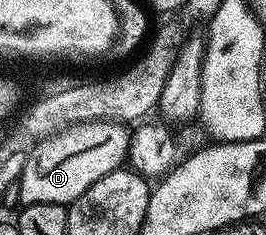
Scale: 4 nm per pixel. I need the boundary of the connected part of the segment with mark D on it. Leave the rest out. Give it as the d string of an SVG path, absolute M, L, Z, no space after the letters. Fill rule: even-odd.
M86 120L81 124L69 124L48 135L44 140L39 140L37 144L33 144L27 153L18 181L20 204L54 202L71 206L78 197L86 194L86 190L90 190L90 186L94 186L94 182L98 182L98 178L106 178L106 174L117 171L123 165L120 163L123 160L125 163L129 159L130 132L124 128L127 127L115 120Z

